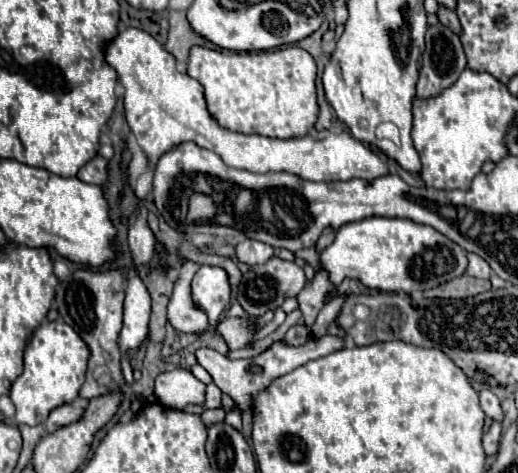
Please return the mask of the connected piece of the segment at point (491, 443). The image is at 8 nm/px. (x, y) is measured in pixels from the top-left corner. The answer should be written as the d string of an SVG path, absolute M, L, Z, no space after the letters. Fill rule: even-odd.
M492 422L490 430L484 434L484 450L486 450L486 456L494 456L498 452L500 436L502 436L502 426L498 422Z

